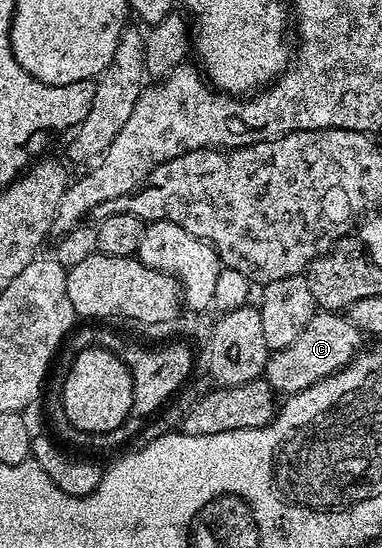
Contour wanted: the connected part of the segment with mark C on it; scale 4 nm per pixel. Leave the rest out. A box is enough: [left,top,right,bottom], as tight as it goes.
[262,312,364,395]

